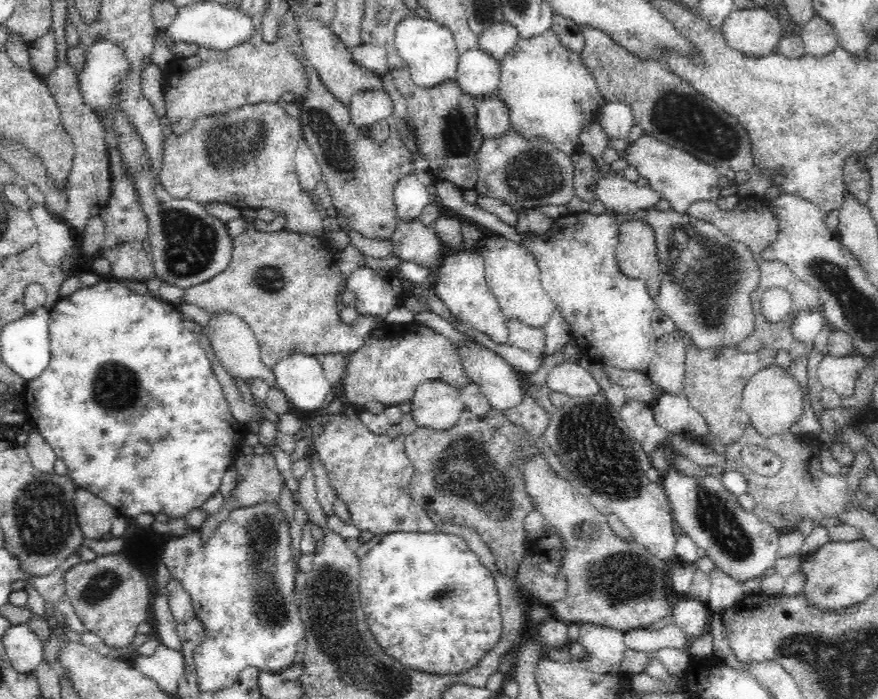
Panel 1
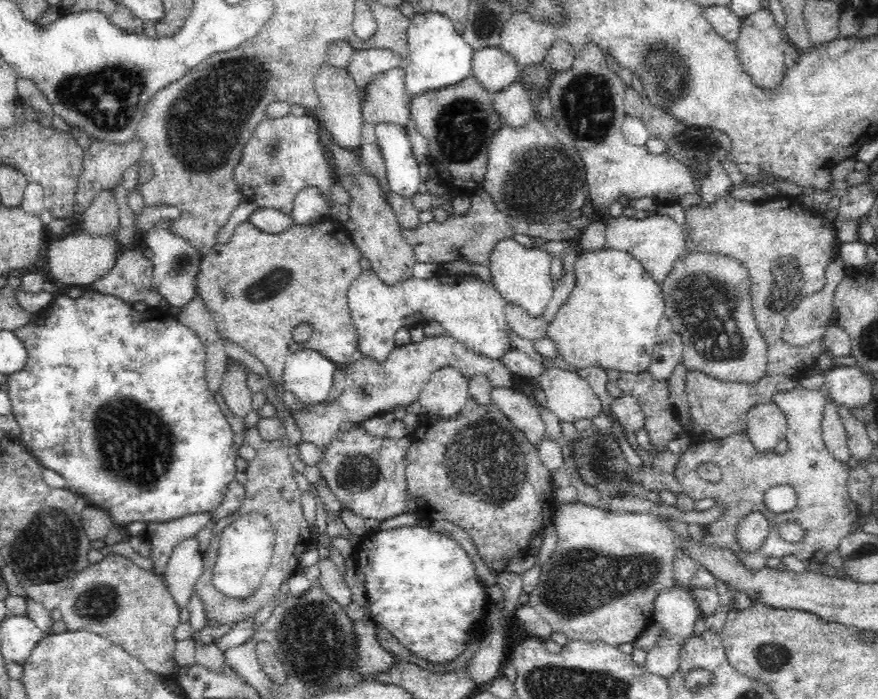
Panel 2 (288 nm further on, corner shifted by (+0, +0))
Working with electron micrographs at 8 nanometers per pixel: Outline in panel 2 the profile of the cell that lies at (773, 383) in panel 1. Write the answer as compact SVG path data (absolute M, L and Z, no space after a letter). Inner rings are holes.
M774 402L750 408L746 436L756 452L774 452L774 448L788 438L786 414L774 406Z

